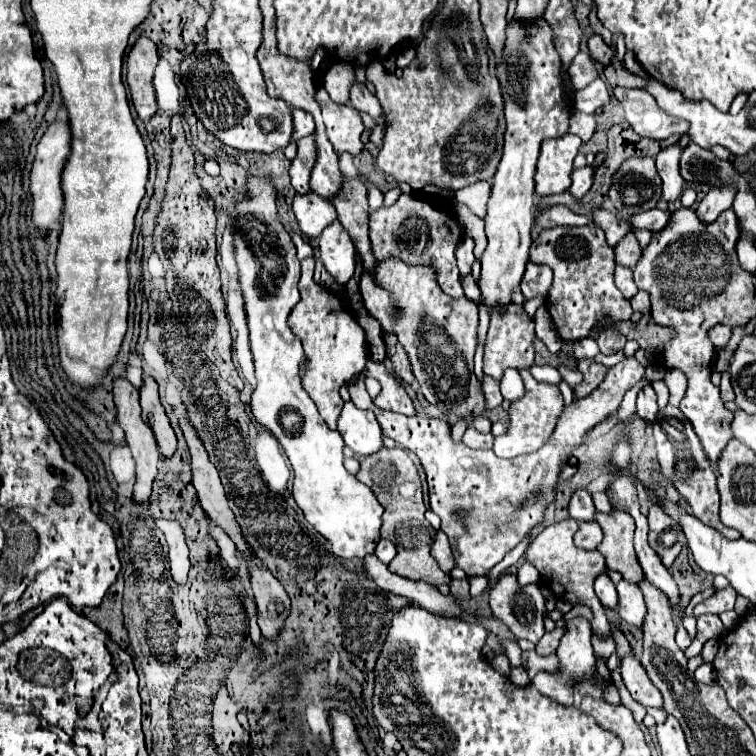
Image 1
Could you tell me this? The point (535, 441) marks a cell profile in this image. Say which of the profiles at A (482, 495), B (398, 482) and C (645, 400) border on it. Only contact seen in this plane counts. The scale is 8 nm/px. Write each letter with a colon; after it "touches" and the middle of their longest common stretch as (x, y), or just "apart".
A: touches (533, 451)
B: apart
C: apart

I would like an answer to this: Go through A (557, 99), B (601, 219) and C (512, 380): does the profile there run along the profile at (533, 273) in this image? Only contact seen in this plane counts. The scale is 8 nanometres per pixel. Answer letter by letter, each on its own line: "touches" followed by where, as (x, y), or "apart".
A: touches (523, 273)
B: apart
C: apart

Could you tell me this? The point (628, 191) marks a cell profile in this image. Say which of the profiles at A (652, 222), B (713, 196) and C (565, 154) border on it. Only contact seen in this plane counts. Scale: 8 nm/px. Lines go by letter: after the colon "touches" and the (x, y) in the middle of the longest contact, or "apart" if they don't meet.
A: touches (640, 212)
B: apart
C: apart

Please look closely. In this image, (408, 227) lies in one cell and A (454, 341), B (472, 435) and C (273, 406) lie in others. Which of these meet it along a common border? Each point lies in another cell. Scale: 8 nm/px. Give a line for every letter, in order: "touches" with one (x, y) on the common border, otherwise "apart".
A: touches (426, 265)
B: apart
C: apart

